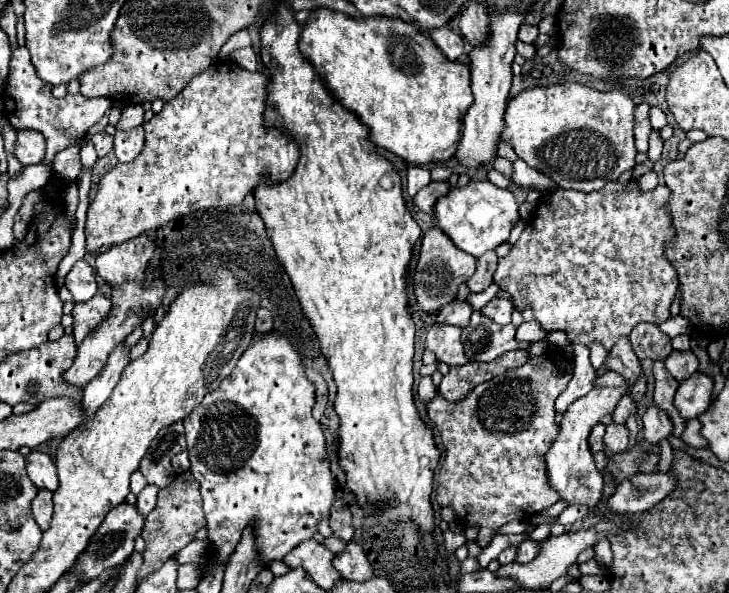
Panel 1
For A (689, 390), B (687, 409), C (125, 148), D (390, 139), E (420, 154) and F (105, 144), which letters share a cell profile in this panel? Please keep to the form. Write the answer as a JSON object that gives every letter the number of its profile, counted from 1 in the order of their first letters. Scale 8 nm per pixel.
{"A":1,"B":1,"C":2,"D":3,"E":3,"F":4}

